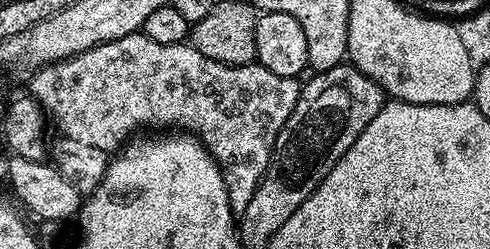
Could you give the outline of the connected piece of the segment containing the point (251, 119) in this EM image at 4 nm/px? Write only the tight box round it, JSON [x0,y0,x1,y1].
[29,31,302,214]

